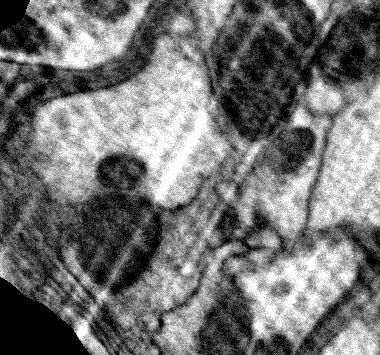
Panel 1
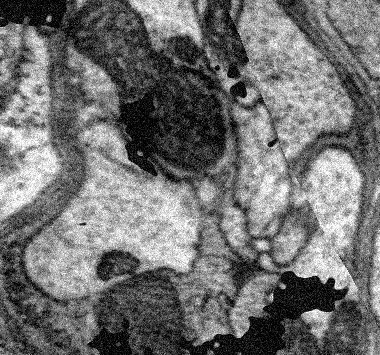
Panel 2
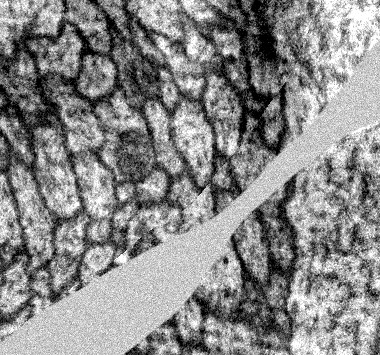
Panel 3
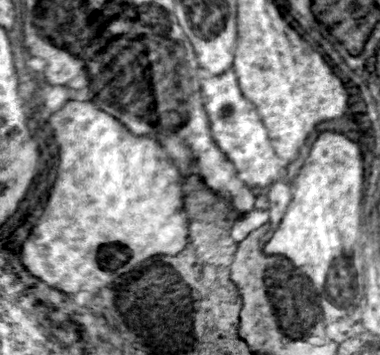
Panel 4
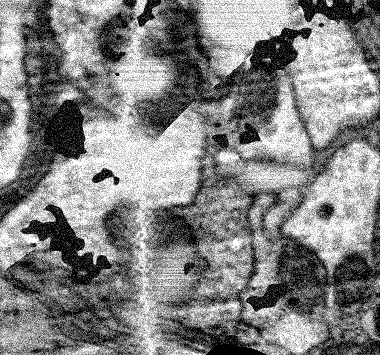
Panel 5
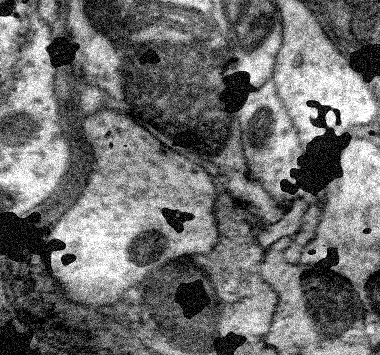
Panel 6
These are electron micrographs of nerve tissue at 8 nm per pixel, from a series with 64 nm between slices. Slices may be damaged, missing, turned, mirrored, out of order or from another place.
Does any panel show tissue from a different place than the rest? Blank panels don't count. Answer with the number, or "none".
3

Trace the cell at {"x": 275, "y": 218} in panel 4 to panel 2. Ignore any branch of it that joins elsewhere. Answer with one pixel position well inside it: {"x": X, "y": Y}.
{"x": 288, "y": 244}

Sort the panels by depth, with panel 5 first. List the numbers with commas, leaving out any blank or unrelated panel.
5, 1, 6, 4, 2

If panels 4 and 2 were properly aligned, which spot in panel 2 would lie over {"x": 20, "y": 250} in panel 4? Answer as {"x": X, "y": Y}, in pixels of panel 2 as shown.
{"x": 21, "y": 248}

